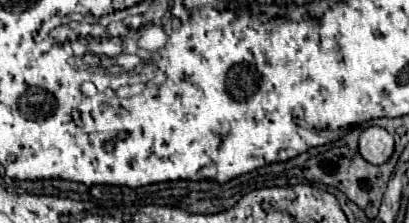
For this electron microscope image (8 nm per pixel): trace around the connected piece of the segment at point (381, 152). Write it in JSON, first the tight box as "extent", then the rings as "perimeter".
{"extent":[359,126,393,164],"perimeter":[[[371,126],[361,132],[359,152],[371,164],[383,164],[393,154],[393,136],[379,126]]]}

